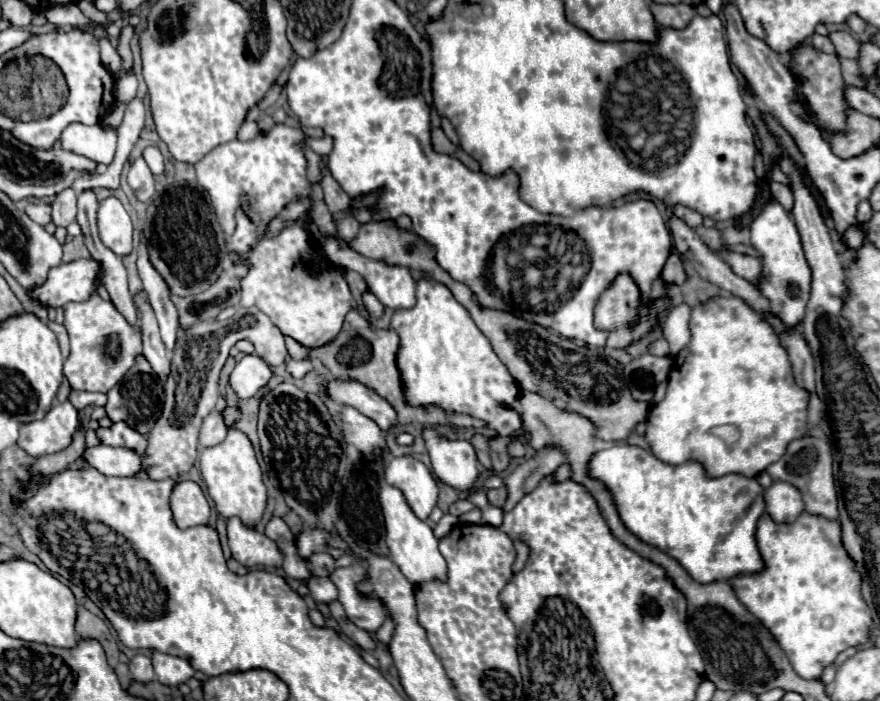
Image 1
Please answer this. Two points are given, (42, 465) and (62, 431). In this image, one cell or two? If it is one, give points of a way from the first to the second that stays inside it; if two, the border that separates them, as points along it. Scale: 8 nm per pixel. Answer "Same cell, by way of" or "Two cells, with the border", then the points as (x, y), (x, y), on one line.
Two cells, with the border (37, 459), (60, 452), (60, 450), (64, 450), (64, 448), (73, 443), (73, 437), (75, 437), (75, 433), (79, 431), (80, 427), (80, 412)

